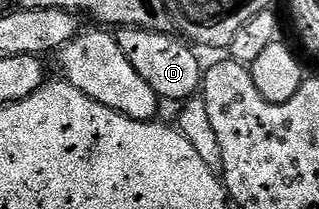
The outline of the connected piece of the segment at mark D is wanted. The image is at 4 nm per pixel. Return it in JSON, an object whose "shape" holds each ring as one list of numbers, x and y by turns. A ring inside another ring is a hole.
{"shape":[[122,27,116,32,116,37,119,49,123,49,123,54,127,56,127,61,131,61,135,73,139,73,139,77,143,77,143,81,155,89,158,100,188,101,200,92,203,63,197,60,198,52,184,38,169,31,144,31,138,27]]}

